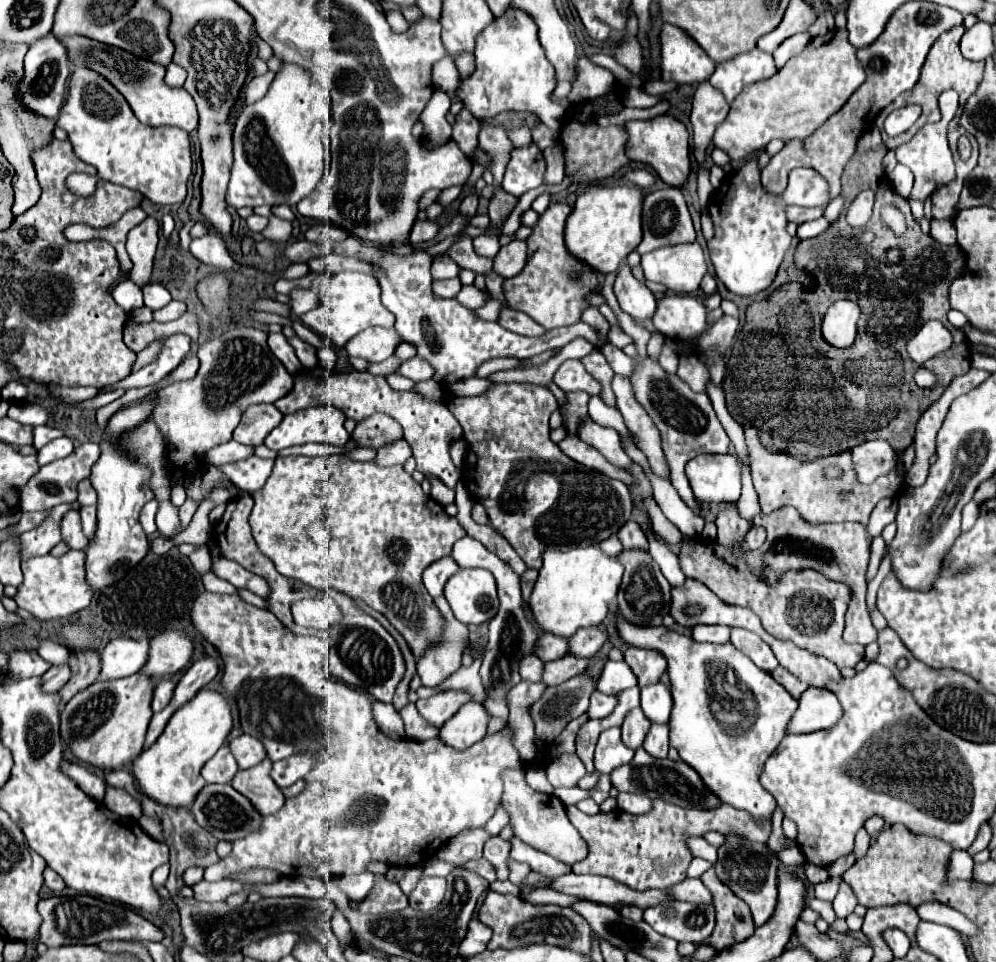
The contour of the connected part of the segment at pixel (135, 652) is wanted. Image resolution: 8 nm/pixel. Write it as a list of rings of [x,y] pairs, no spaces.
[[[127,637],[109,641],[101,653],[99,679],[111,681],[139,673],[147,663],[149,641],[151,639],[127,639]]]

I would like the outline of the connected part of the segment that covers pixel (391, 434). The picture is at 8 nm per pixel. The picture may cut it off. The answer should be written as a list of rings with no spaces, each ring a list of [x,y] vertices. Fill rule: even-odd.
[[[377,413],[377,415],[371,415],[369,419],[357,423],[355,431],[351,433],[351,439],[355,439],[357,447],[381,449],[385,445],[391,445],[391,443],[403,439],[403,429],[389,415]]]

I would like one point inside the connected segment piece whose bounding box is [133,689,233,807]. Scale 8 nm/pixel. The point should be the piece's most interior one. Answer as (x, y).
(168, 771)

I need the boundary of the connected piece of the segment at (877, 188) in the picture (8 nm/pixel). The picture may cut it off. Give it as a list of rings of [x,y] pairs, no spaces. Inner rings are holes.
[[[871,127],[867,133],[863,133],[863,137],[857,143],[855,153],[857,155],[853,155],[853,173],[851,173],[851,161],[849,161],[841,177],[843,189],[847,193],[845,209],[857,197],[859,191],[873,189],[875,209],[873,209],[871,223],[865,229],[875,231],[877,227],[877,239],[869,247],[861,247],[841,237],[841,235],[853,233],[853,229],[845,221],[845,209],[843,209],[841,217],[835,223],[831,223],[831,227],[823,235],[801,241],[795,249],[795,263],[801,271],[809,275],[807,285],[799,281],[785,283],[769,299],[751,303],[747,307],[747,319],[733,345],[733,351],[727,361],[729,373],[723,379],[725,401],[727,401],[727,409],[733,415],[733,419],[739,421],[741,425],[755,425],[761,431],[759,437],[767,449],[793,453],[803,459],[843,453],[867,439],[885,439],[891,443],[895,451],[909,447],[915,435],[915,425],[919,417],[923,415],[923,411],[941,397],[941,393],[947,389],[951,379],[967,373],[971,367],[971,349],[969,349],[969,341],[965,333],[961,333],[961,329],[957,327],[949,327],[949,321],[947,321],[947,313],[951,309],[949,285],[959,275],[963,275],[963,267],[965,267],[963,251],[959,247],[939,245],[939,241],[931,239],[931,235],[925,235],[919,223],[911,215],[909,201],[897,195],[889,187],[887,181],[877,177],[877,169],[881,171],[879,161],[887,153],[887,147],[883,145],[881,133],[877,127]],[[891,203],[905,215],[905,221],[907,221],[907,233],[899,239],[891,233],[887,225],[881,223],[881,207],[891,205]],[[889,247],[899,247],[903,255],[899,263],[887,263]],[[839,299],[851,299],[861,307],[859,333],[857,333],[855,345],[847,349],[831,347],[821,335],[823,313],[827,311],[829,305],[833,305]],[[929,319],[941,321],[951,331],[953,345],[947,353],[935,355],[933,359],[923,363],[925,369],[931,369],[933,373],[939,375],[939,385],[935,385],[933,389],[921,389],[913,381],[913,375],[919,369],[919,365],[907,355],[905,347],[907,347],[907,341]]]

